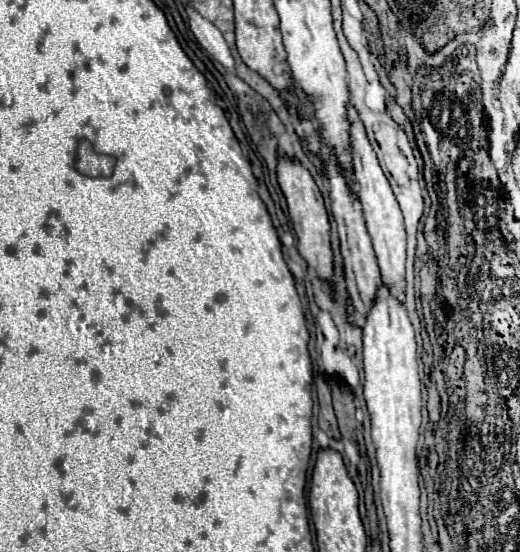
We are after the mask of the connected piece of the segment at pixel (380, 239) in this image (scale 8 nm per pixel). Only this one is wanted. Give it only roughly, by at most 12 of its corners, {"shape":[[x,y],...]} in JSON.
{"shape":[[348,103],[354,183],[382,281],[404,301],[402,211]]}

